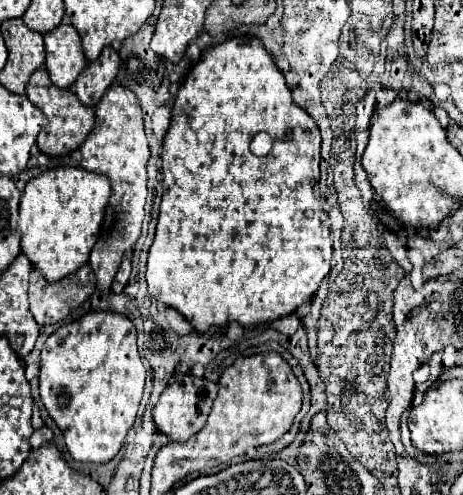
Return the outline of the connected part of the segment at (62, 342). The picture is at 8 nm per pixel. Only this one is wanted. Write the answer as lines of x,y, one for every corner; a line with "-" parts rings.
91,311
77,321
61,325
43,345
39,393
51,419
63,431
67,449
75,461
107,463
121,449
127,431
131,429
145,385
145,367
137,349
135,325
113,311

